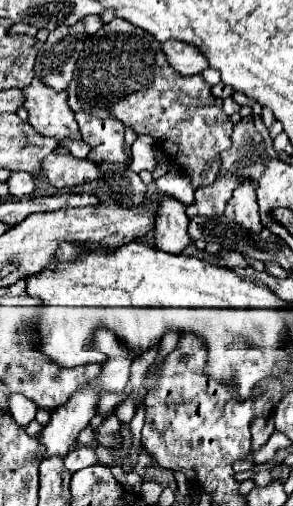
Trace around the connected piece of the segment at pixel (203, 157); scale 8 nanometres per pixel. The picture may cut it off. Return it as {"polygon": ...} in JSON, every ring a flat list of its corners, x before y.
{"polygon":[[114,18,112,22,104,24,98,34,84,42,84,46,86,48,78,58,72,78,72,112,84,110,98,118,114,116,124,126,132,128,138,136,152,136,160,150,166,150,166,160,174,166,182,166,182,172,188,174,194,188,214,182,220,166,218,158,224,150,230,148,232,122,222,110,222,100,212,94,212,86,200,74,174,74,174,68,168,64,166,54,162,52,162,44,152,34,138,30,138,26,122,18]]}

